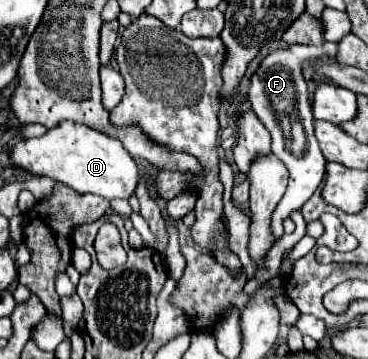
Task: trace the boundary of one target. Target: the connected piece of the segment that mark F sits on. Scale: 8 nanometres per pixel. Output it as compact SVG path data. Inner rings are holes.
M327 42L323 48L305 46L305 44L293 44L293 46L277 48L269 56L263 58L257 72L249 80L247 98L251 102L251 108L257 114L257 118L271 132L273 154L279 160L283 160L287 170L289 170L287 192L283 194L283 198L277 204L273 218L271 218L271 228L273 228L271 232L273 232L275 240L279 240L283 236L283 228L277 228L277 226L283 226L283 220L289 218L289 214L293 210L301 208L315 194L315 190L319 188L323 174L325 174L325 158L323 158L319 144L317 144L317 138L313 134L313 114L311 114L309 90L307 90L307 82L303 78L303 62L311 62L319 54L335 56L335 44ZM295 124L301 124L301 132L303 132L301 146L297 146L297 142L295 142L295 134L293 134Z

